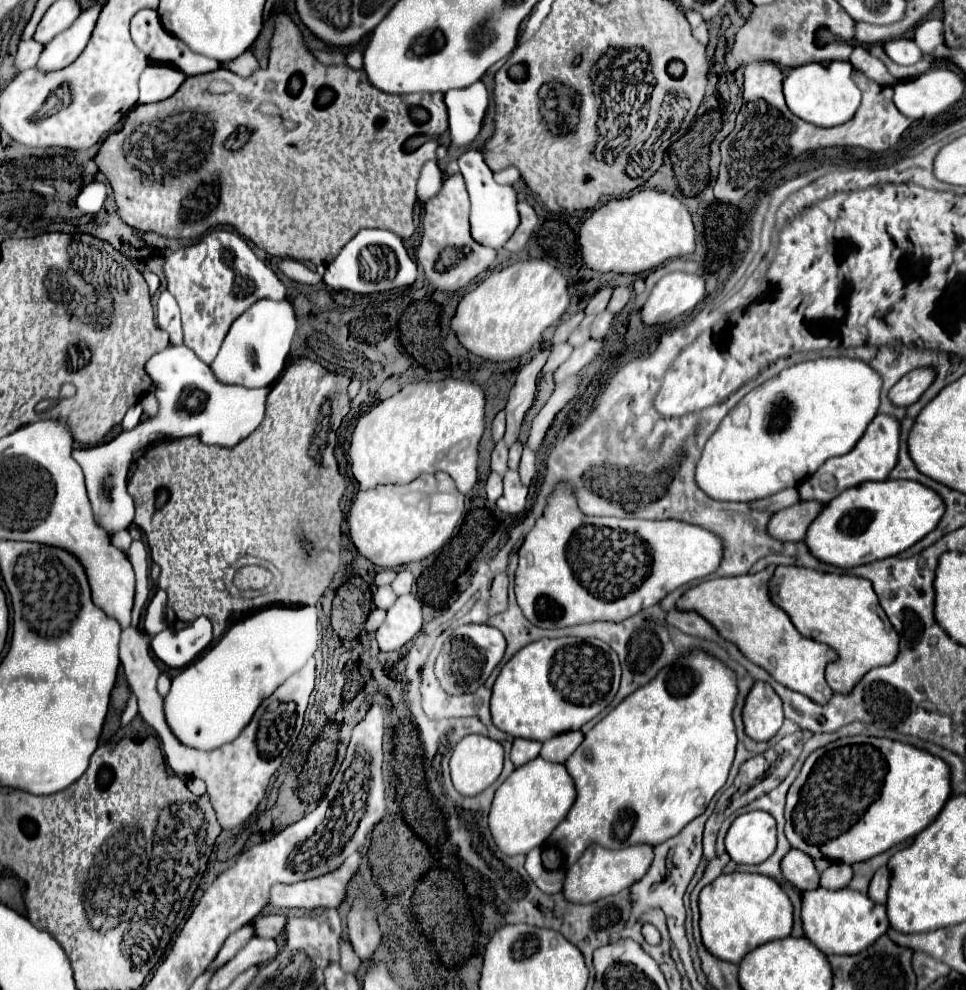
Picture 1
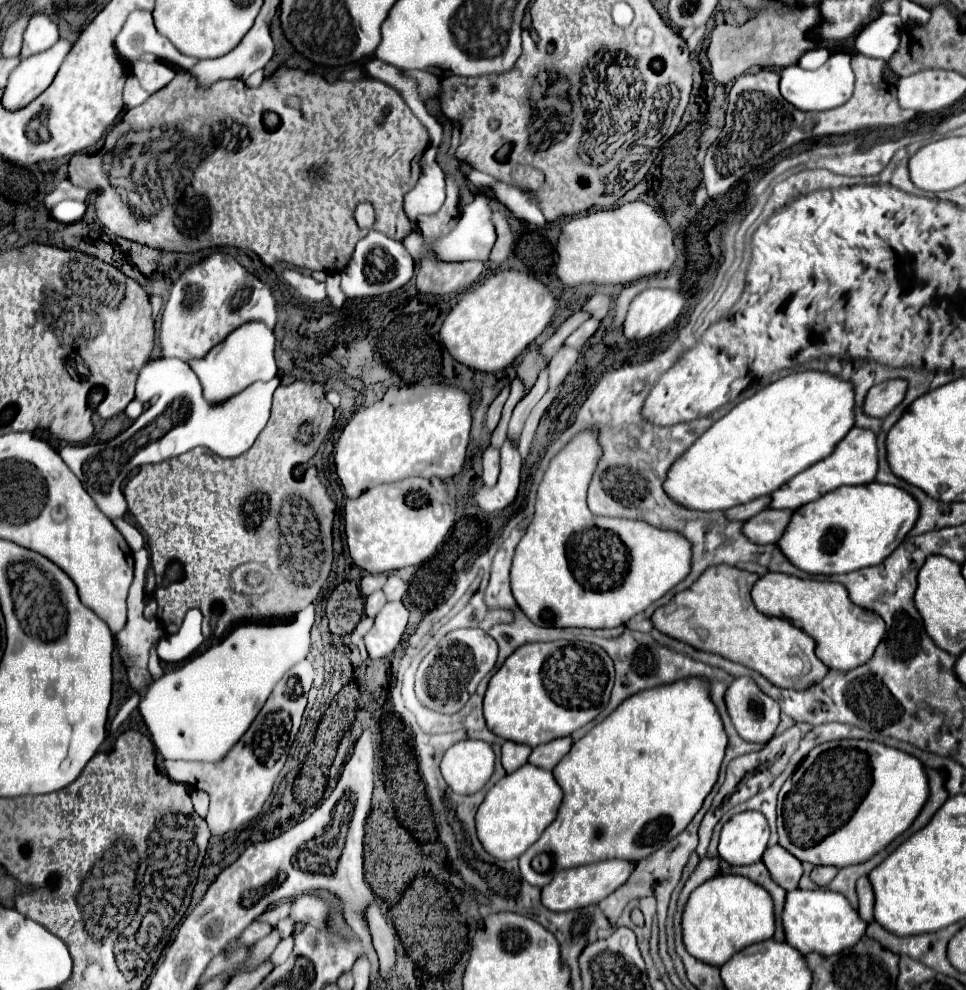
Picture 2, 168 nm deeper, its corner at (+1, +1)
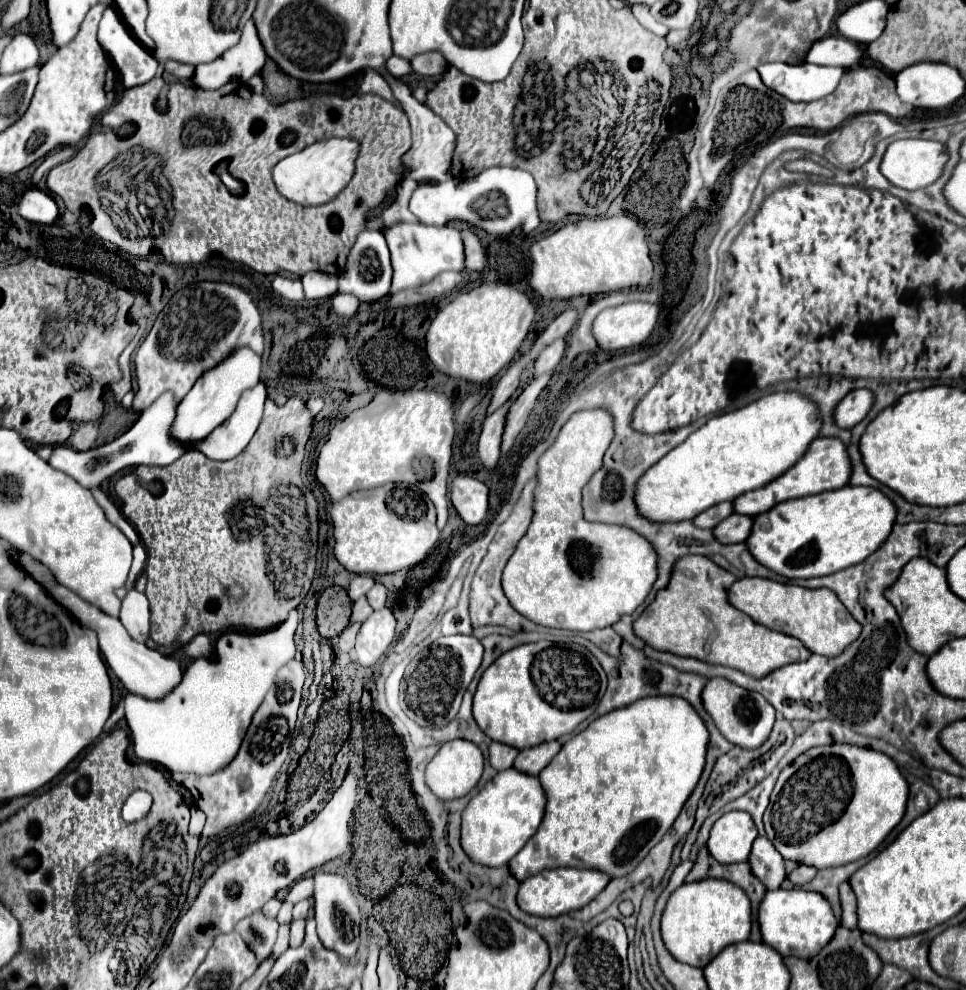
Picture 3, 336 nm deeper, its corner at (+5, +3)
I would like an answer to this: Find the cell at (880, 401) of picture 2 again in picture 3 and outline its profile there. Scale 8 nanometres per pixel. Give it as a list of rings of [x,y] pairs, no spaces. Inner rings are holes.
[[[852,390],[848,396],[844,396],[834,410],[834,422],[838,428],[852,428],[856,426],[870,410],[874,402],[874,396],[870,390]]]

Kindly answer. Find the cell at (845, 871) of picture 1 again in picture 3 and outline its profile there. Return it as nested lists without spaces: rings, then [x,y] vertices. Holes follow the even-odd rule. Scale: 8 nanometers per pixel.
[[[798,866],[796,870],[792,870],[788,874],[788,880],[792,884],[796,884],[796,886],[802,886],[802,884],[808,884],[814,878],[814,874],[816,874],[816,868],[812,868],[812,866]]]

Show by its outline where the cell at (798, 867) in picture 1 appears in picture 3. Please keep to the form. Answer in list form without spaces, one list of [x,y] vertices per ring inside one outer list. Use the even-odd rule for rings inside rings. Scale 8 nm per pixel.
[[[758,836],[752,844],[752,852],[748,856],[752,874],[768,888],[768,890],[776,890],[780,888],[780,884],[786,878],[786,870],[784,870],[784,858],[780,856],[780,852],[772,846],[772,842],[768,842],[766,836]]]

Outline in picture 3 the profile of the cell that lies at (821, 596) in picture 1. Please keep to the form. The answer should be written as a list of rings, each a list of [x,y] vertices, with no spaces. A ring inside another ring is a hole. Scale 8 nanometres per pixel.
[[[740,578],[730,586],[728,602],[736,610],[748,614],[754,622],[798,638],[812,654],[838,656],[862,632],[862,626],[852,618],[846,606],[828,588],[810,590],[766,578]]]

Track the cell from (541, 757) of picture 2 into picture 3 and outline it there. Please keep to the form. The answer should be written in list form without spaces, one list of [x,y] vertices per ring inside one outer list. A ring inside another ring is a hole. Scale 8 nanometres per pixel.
[[[552,740],[552,742],[544,742],[540,746],[534,748],[526,748],[520,750],[512,768],[516,768],[522,774],[530,774],[530,776],[538,776],[540,770],[558,754],[560,750],[560,742]]]

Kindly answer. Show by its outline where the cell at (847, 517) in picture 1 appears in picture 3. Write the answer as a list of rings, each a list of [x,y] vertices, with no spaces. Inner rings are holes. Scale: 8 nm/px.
[[[844,486],[832,492],[822,492],[816,496],[804,496],[804,498],[780,502],[780,506],[774,506],[764,514],[754,516],[752,534],[744,544],[758,564],[762,564],[764,568],[784,578],[792,580],[792,578],[828,576],[842,568],[860,564],[872,552],[876,552],[880,544],[888,538],[894,522],[896,522],[896,508],[880,490],[868,488],[868,486]]]

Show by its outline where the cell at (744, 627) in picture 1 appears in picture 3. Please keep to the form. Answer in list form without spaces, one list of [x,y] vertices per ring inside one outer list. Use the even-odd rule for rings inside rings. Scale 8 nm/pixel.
[[[706,556],[678,558],[668,586],[656,592],[654,602],[634,622],[634,634],[656,650],[700,658],[708,664],[728,666],[754,678],[764,678],[784,664],[808,658],[810,652],[796,638],[756,624],[750,616],[744,616],[728,604],[728,588],[734,580],[734,574],[716,566]]]

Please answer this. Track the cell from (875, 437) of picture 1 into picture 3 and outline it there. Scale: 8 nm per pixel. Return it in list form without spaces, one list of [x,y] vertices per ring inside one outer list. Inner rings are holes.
[[[816,438],[816,442],[808,446],[808,454],[804,454],[804,458],[800,458],[800,462],[796,462],[796,466],[788,470],[788,474],[780,474],[776,482],[762,486],[760,490],[752,490],[752,494],[742,494],[740,498],[736,498],[734,512],[756,516],[768,512],[772,506],[790,498],[802,498],[802,496],[812,496],[826,490],[842,488],[848,484],[848,478],[850,478],[850,460],[848,460],[846,446],[838,438]]]

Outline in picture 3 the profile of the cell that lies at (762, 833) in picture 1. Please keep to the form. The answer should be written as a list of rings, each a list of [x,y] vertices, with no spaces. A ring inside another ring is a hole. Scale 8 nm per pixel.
[[[728,812],[710,830],[708,850],[720,864],[746,862],[758,830],[746,812]]]

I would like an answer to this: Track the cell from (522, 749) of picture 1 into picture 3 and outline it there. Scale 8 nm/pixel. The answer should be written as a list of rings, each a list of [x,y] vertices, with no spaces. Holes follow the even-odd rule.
[[[500,742],[490,744],[490,764],[498,772],[512,768],[516,754],[518,754],[518,750],[512,748],[512,746],[506,746],[506,744],[500,744]]]

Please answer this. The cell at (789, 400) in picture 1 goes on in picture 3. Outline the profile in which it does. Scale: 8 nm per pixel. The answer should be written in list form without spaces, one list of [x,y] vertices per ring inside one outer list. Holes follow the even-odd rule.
[[[776,392],[768,394],[740,410],[726,412],[720,416],[710,418],[702,428],[692,432],[680,446],[670,450],[664,458],[660,458],[654,466],[650,466],[644,476],[636,482],[636,510],[648,522],[680,522],[692,520],[706,508],[732,502],[744,492],[756,490],[784,474],[796,460],[802,458],[808,444],[818,438],[820,432],[820,418],[816,404],[798,394],[798,392]]]

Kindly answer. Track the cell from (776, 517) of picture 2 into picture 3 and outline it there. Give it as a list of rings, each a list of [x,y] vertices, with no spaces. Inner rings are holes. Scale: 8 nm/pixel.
[[[730,514],[724,522],[720,522],[720,526],[712,528],[712,534],[722,544],[736,544],[736,542],[744,542],[748,538],[750,528],[752,528],[750,516]]]

